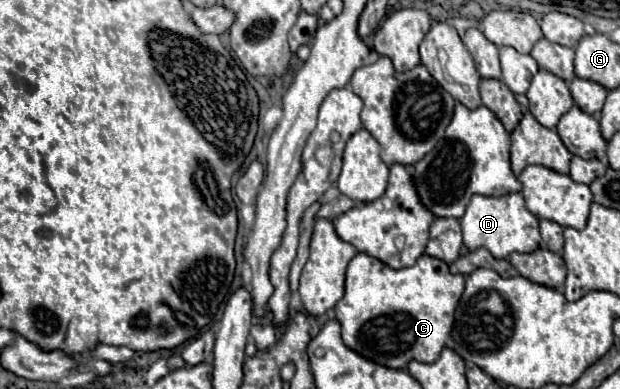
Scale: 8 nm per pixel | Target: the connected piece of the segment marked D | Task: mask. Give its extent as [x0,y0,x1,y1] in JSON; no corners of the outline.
[459,193,539,259]

